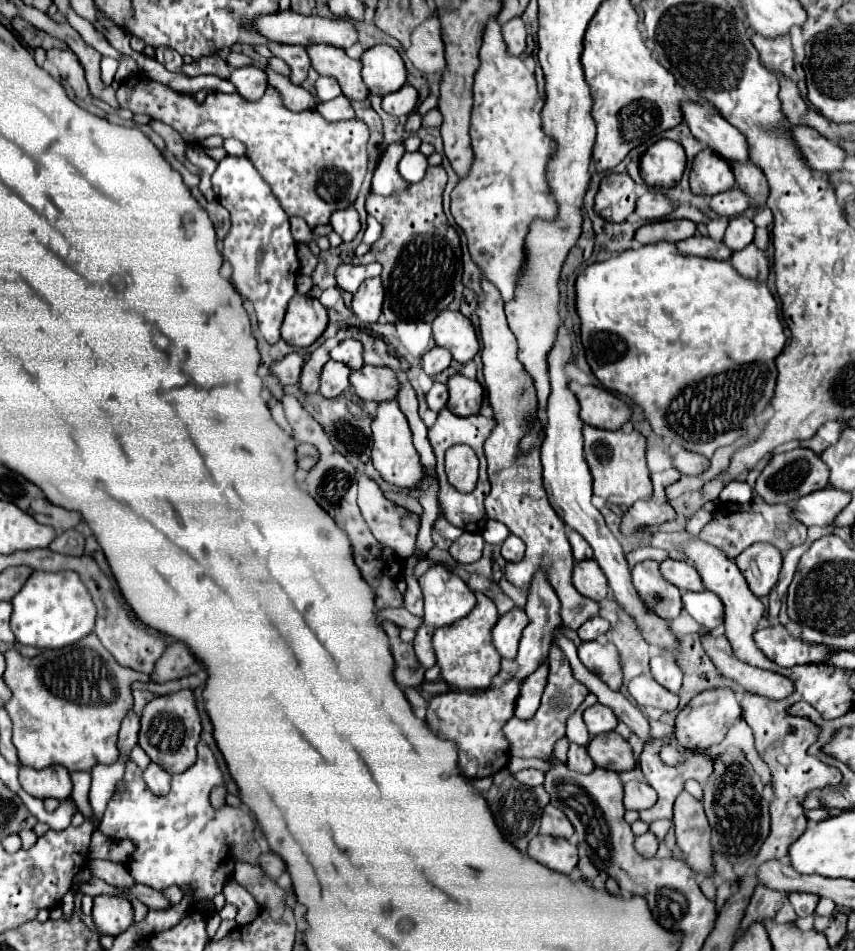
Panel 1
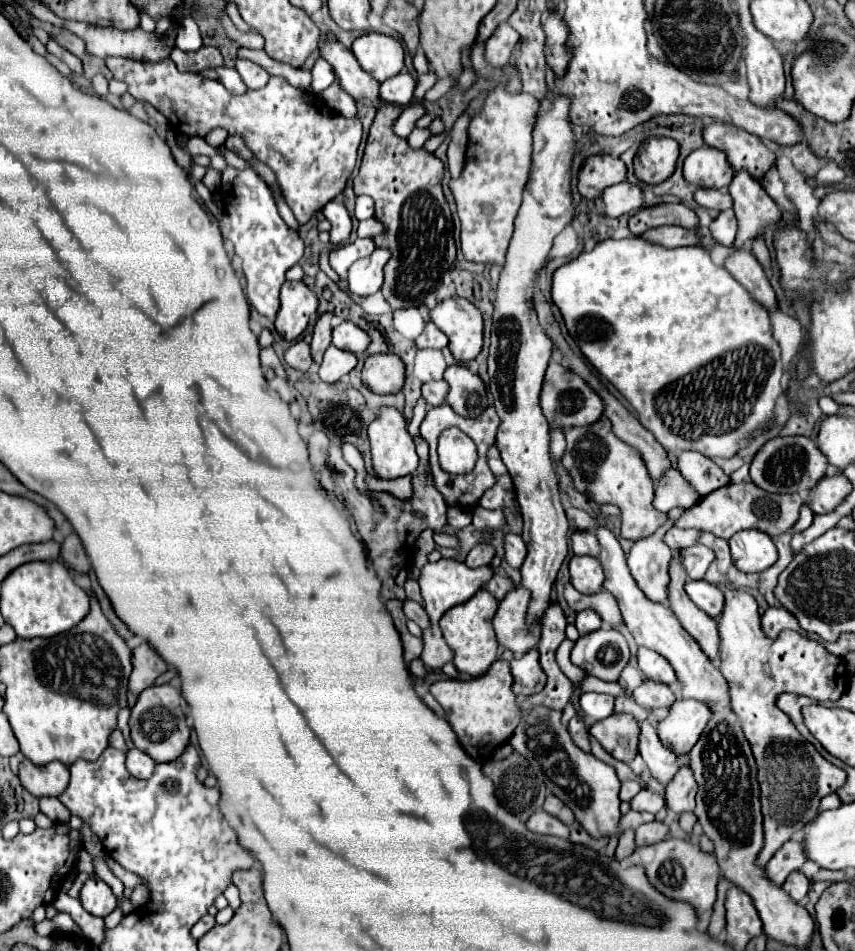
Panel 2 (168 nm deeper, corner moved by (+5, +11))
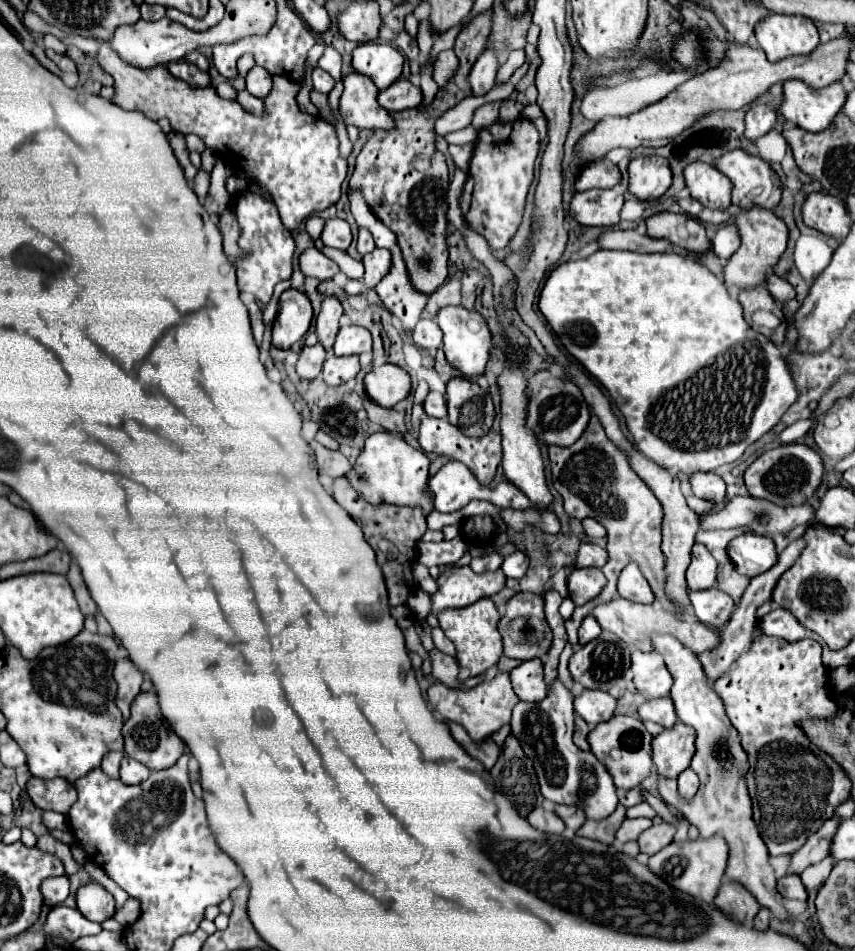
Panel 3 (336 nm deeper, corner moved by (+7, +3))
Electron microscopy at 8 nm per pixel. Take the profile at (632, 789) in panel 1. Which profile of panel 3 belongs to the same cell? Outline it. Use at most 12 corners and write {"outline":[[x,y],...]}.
{"outline":[[639,788],[619,792],[623,806],[635,806],[643,802]]}

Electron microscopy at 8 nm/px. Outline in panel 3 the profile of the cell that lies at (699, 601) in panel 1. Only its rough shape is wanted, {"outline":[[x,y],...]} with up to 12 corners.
{"outline":[[719,588],[689,592],[695,616],[723,628],[733,600]]}

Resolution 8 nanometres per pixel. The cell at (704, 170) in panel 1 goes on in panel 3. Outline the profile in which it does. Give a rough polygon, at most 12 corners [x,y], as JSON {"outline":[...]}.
{"outline":[[707,162],[685,168],[691,196],[711,210],[731,206],[733,184]]}

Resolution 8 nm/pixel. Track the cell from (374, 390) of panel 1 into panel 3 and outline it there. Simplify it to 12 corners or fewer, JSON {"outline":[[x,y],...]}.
{"outline":[[379,364],[365,376],[367,396],[385,408],[405,400],[409,374]]}

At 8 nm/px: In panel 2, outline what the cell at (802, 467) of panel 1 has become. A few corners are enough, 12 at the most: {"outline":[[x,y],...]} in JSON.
{"outline":[[805,436],[771,438],[751,462],[767,492],[807,492],[827,470]]}

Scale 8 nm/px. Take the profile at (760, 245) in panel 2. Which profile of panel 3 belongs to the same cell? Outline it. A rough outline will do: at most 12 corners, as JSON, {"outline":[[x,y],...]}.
{"outline":[[769,274],[767,290],[777,302],[795,296],[793,286]]}

